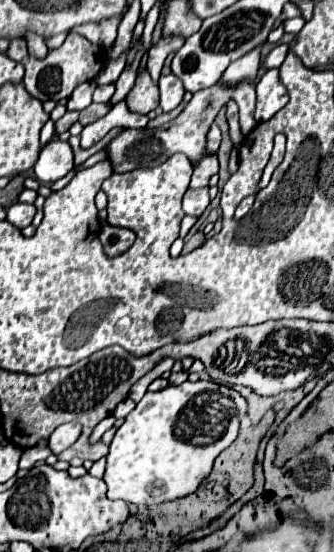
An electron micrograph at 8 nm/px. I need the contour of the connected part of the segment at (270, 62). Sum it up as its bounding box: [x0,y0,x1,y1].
[263,44,288,68]

